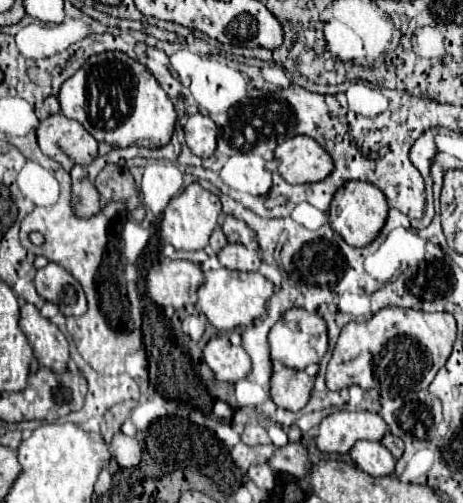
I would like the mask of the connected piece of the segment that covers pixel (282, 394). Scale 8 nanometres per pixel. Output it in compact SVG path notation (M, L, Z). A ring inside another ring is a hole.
M282 367L280 371L272 373L270 397L278 407L298 411L308 403L312 385L314 385L314 381L306 371Z

